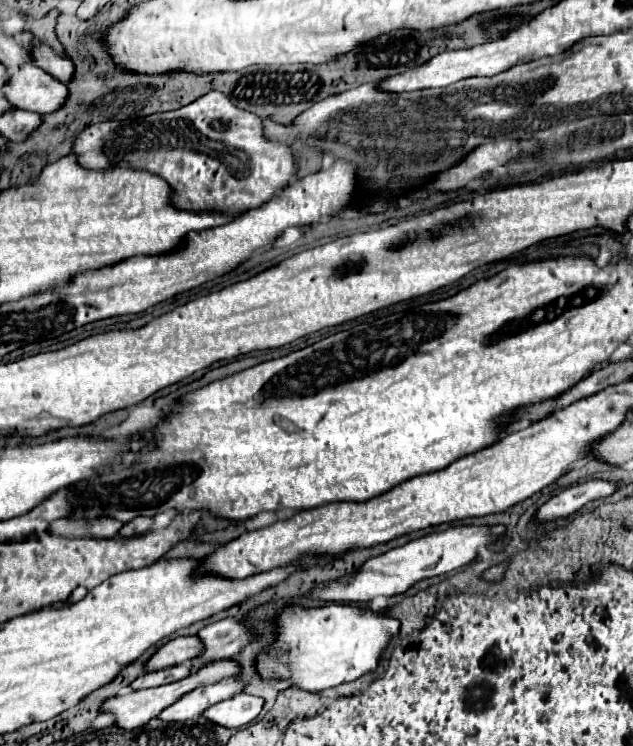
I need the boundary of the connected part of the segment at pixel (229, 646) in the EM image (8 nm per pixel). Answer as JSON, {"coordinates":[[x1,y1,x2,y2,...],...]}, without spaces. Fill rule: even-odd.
{"coordinates":[[226,618,204,626,198,632,198,638,202,640,204,650,202,656,198,656,198,660,192,660,192,672,206,666,208,662,232,658,242,650,242,646,246,646,252,640,252,636,246,634,244,624,234,618]]}

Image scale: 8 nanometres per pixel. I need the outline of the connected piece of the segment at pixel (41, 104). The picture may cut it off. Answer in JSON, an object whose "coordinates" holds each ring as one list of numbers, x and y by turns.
{"coordinates":[[26,62,8,76,2,94,16,108,48,114,66,102,68,92,62,82,54,80,54,76,42,72,42,68,34,66,32,62]]}

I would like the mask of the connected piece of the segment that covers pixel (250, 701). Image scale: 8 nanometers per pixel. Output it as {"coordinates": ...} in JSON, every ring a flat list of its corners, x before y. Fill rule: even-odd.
{"coordinates":[[238,694,230,700,218,702,212,708,206,708,202,716,206,716,214,724,222,724,224,728,242,728,250,724,262,710,262,700,250,694]]}

